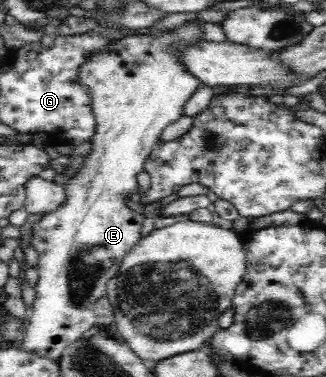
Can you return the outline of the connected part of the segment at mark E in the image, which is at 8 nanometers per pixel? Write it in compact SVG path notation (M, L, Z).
M194 19L194 21L186 21L178 27L174 27L170 31L170 36L163 37L149 37L149 36L130 36L124 39L120 39L116 44L111 46L111 53L95 56L90 59L88 63L85 64L81 69L81 79L82 82L92 91L92 99L94 106L94 114L96 114L96 133L93 137L89 139L92 149L89 151L88 155L84 157L82 167L74 175L74 177L69 180L62 181L62 186L66 188L68 192L68 201L64 207L60 207L58 211L54 213L48 213L48 215L43 216L40 221L32 225L32 237L30 237L30 245L32 249L36 249L38 253L38 281L36 282L35 291L36 298L32 303L33 313L29 317L28 327L26 327L26 335L24 339L19 342L21 347L26 348L26 350L34 352L34 354L39 356L44 356L48 359L59 361L60 354L66 346L70 343L76 341L78 338L88 331L92 326L97 324L97 315L94 313L95 303L101 297L107 295L107 283L110 279L114 278L119 273L119 267L129 251L138 245L138 241L141 239L140 229L144 225L144 214L140 215L134 210L131 210L124 201L130 197L130 193L138 192L138 184L136 181L136 176L138 173L143 171L144 162L148 159L148 155L153 151L154 145L162 135L162 131L165 127L168 127L174 121L178 121L184 113L185 105L189 102L190 97L194 95L194 92L198 90L203 84L189 71L189 67L182 62L182 53L186 51L186 48L190 48L199 45L201 42L205 41L205 33L203 26L205 25L202 19Z

